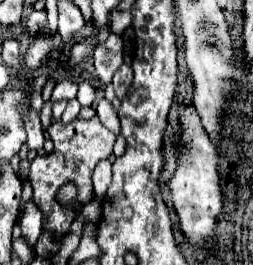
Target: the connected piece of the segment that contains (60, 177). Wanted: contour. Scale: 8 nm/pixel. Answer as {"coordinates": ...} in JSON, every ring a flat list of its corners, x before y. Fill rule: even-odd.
{"coordinates":[[92,116,90,120,72,120,70,124,62,124,60,120,54,120,48,128,48,134,54,142,54,152,48,156,36,156,30,162,30,182,34,188,34,202,38,208,48,216,48,228,62,238,68,234,70,224,74,220,74,212,60,206,56,202,56,192,66,182,76,182,80,192,80,202,86,204,92,198,92,170,98,164,98,160,108,158,112,154,112,146,116,142,116,136,102,126,98,116]]}

